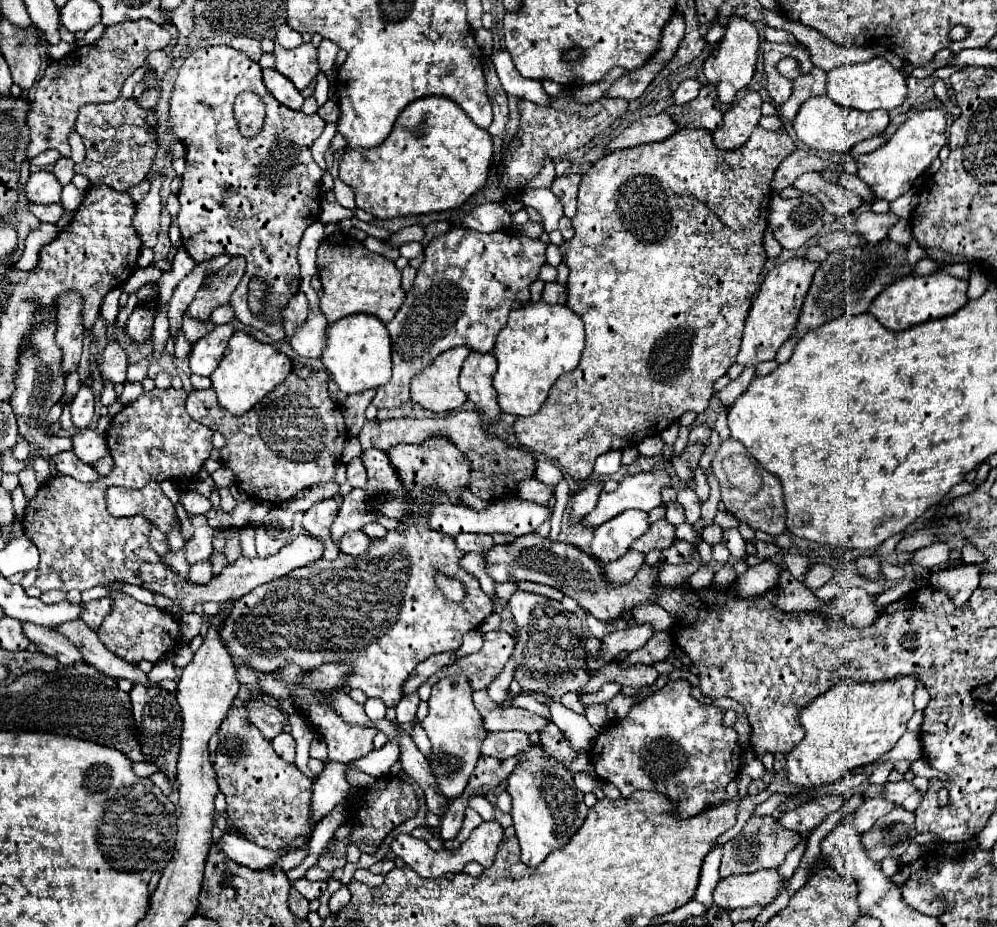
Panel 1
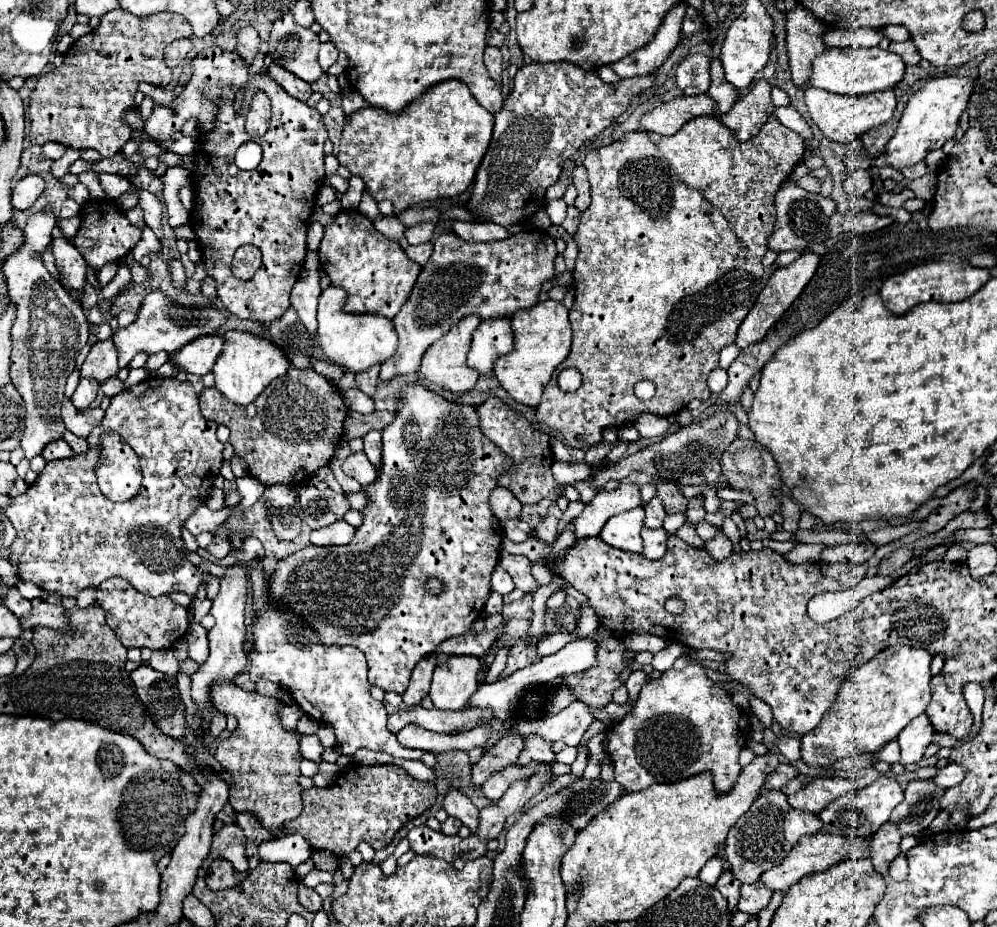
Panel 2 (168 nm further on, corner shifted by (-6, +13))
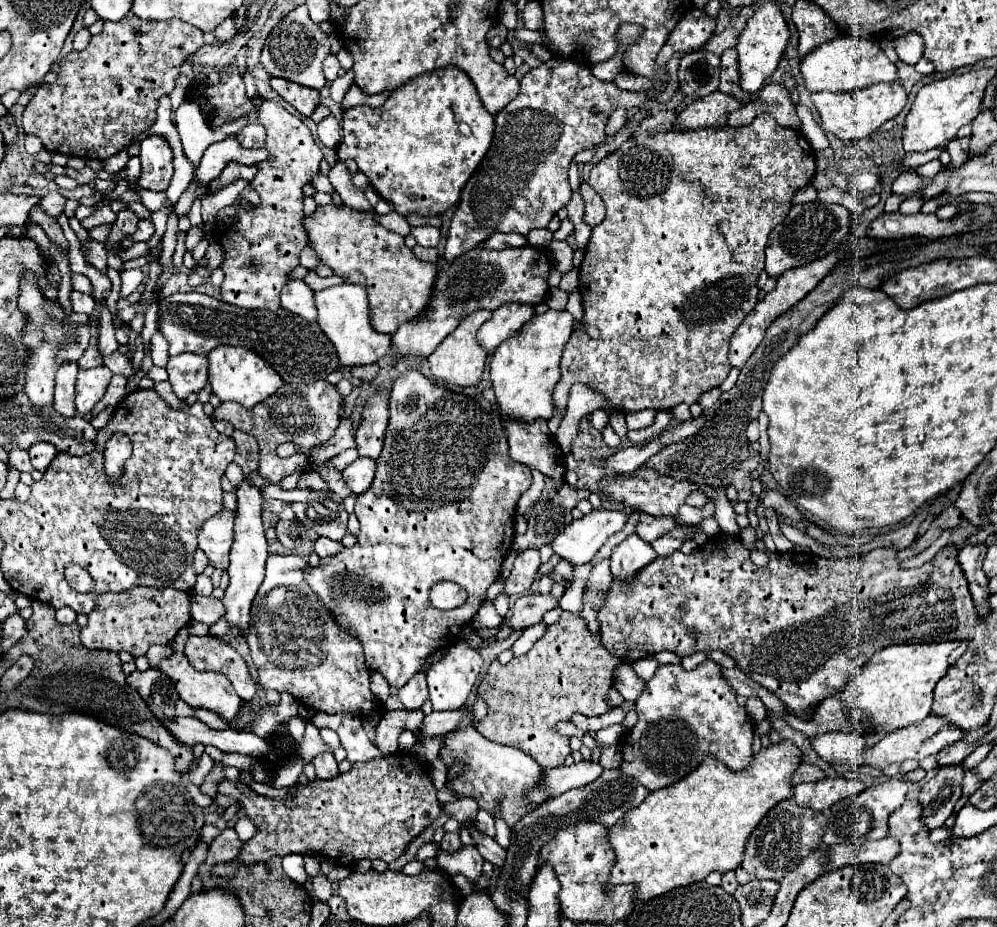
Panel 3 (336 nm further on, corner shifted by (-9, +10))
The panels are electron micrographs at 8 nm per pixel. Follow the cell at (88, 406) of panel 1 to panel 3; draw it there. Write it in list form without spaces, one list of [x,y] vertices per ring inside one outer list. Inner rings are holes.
[[[105,366],[101,368],[91,368],[91,370],[81,370],[77,376],[77,412],[79,414],[89,414],[93,406],[103,398],[109,382],[111,382],[113,372]]]

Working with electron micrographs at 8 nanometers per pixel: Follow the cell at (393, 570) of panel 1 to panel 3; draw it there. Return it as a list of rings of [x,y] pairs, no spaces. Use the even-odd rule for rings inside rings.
[[[411,370],[401,374],[395,384],[393,384],[393,392],[389,396],[389,426],[387,426],[387,434],[385,434],[385,448],[381,452],[381,456],[377,458],[377,472],[375,472],[375,480],[371,484],[371,488],[363,494],[357,496],[355,502],[355,514],[359,518],[359,526],[361,532],[357,536],[357,544],[351,548],[343,548],[343,552],[329,556],[329,558],[321,558],[319,566],[307,566],[303,570],[303,578],[305,582],[311,586],[311,590],[317,594],[319,602],[329,610],[329,614],[333,616],[335,624],[347,632],[353,634],[361,646],[363,646],[363,654],[365,654],[365,666],[371,672],[379,672],[391,688],[401,688],[407,684],[407,680],[421,670],[425,658],[441,648],[451,648],[451,644],[455,644],[457,640],[461,640],[461,632],[463,626],[467,626],[473,616],[477,614],[477,610],[481,608],[487,588],[499,578],[499,570],[501,564],[507,556],[507,552],[511,550],[513,538],[515,538],[515,508],[517,508],[517,500],[521,498],[521,494],[531,486],[531,470],[529,466],[511,460],[509,456],[509,446],[507,446],[507,436],[503,432],[501,426],[501,418],[499,412],[495,410],[495,406],[485,400],[485,398],[471,398],[471,396],[463,396],[457,392],[451,392],[449,388],[437,386],[435,382],[427,380],[421,372]],[[435,496],[463,496],[463,500],[459,502],[447,502],[441,504],[439,508],[435,508]],[[439,578],[449,578],[453,582],[457,582],[461,588],[467,590],[469,598],[461,608],[453,608],[453,610],[437,610],[429,604],[429,588],[439,580]]]

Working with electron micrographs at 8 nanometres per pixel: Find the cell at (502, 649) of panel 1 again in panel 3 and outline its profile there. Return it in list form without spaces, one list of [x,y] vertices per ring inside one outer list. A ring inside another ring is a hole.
[[[485,600],[479,608],[479,612],[471,620],[473,628],[477,628],[477,630],[481,630],[481,628],[499,628],[501,622],[503,622],[503,618],[497,614],[491,600]]]

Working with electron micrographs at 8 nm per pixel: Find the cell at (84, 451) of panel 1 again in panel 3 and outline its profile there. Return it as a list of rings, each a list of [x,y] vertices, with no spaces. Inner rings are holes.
[[[67,362],[57,370],[57,378],[55,378],[55,404],[53,408],[61,414],[61,416],[75,416],[77,408],[75,408],[75,380],[77,380],[77,362]]]

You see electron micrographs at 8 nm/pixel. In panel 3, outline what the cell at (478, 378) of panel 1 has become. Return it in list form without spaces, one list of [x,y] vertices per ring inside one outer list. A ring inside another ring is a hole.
[[[505,304],[503,308],[497,308],[491,318],[479,328],[477,342],[483,344],[483,350],[487,354],[493,354],[493,350],[501,342],[521,330],[521,326],[533,316],[533,312],[533,308],[523,308],[523,304]]]

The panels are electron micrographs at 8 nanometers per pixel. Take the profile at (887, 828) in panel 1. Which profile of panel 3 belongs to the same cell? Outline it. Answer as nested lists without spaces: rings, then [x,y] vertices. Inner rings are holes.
[[[945,766],[919,790],[919,802],[921,802],[919,820],[927,828],[943,826],[943,822],[953,812],[959,800],[961,782],[963,782],[963,768]]]

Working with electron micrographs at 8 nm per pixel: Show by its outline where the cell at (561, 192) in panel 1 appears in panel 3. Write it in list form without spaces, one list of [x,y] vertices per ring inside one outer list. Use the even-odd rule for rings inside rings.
[[[581,182],[581,196],[585,200],[585,216],[583,220],[589,224],[589,226],[595,226],[603,220],[605,216],[605,204],[603,200],[597,196],[597,192],[591,188],[589,182]]]

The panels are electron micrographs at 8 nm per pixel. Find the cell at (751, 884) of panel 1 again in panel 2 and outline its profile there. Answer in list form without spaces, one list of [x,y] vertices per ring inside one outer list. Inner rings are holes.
[[[820,831],[816,835],[808,835],[802,837],[796,847],[790,851],[790,855],[784,859],[782,865],[770,869],[768,873],[764,873],[764,877],[760,877],[760,883],[764,883],[766,887],[770,887],[772,891],[786,891],[792,883],[800,881],[804,875],[812,875],[818,871],[826,871],[828,867],[844,861],[844,859],[854,859],[854,857],[866,857],[870,853],[870,849],[860,849],[860,845],[852,845],[850,837],[840,837],[840,835],[830,835],[826,831]]]

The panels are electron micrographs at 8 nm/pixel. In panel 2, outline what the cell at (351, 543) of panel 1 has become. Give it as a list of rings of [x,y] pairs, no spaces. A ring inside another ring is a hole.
[[[344,519],[322,527],[322,529],[314,529],[310,533],[310,543],[318,545],[318,547],[330,547],[330,545],[348,545],[354,537],[354,527],[350,527]]]

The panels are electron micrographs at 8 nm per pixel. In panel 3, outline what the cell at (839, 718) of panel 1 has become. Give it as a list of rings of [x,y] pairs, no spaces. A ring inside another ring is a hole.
[[[933,642],[883,648],[875,652],[863,668],[859,668],[855,678],[849,680],[843,690],[825,698],[817,706],[811,722],[789,718],[789,724],[795,730],[801,730],[807,738],[823,732],[857,732],[865,736],[869,744],[881,740],[889,732],[919,724],[931,714],[933,688],[947,672],[947,658],[957,646],[959,642]]]

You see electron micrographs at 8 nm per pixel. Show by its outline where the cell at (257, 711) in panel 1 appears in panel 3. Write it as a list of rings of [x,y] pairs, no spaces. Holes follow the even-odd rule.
[[[295,716],[295,718],[289,722],[289,732],[291,732],[291,736],[293,736],[295,740],[301,740],[301,738],[303,738],[305,724],[307,724],[307,720],[303,720],[301,716]]]

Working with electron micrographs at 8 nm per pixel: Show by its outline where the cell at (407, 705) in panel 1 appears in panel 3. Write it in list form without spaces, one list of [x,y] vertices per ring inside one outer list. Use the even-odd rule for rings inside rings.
[[[417,672],[401,690],[399,698],[407,710],[419,710],[423,702],[429,698],[427,692],[427,682],[425,682],[425,672]]]

